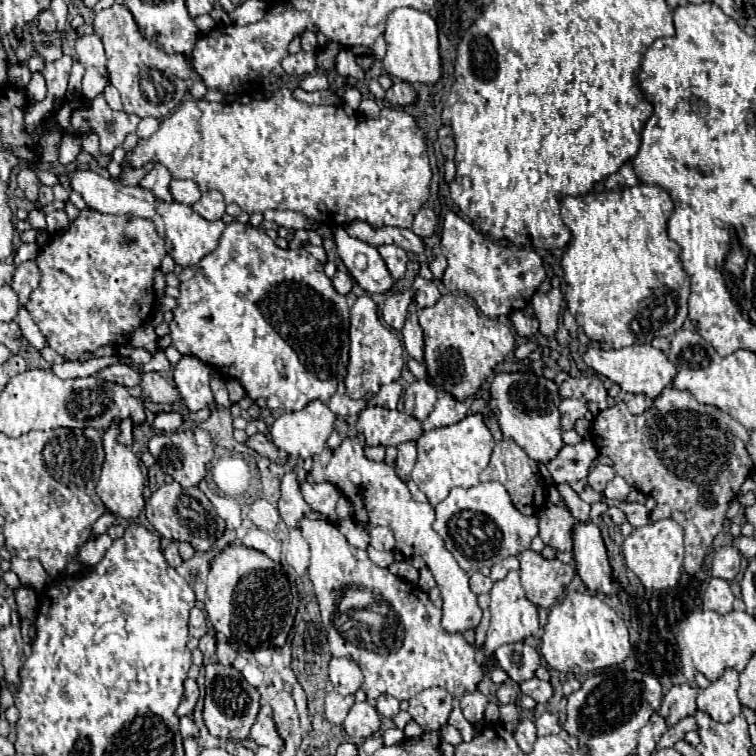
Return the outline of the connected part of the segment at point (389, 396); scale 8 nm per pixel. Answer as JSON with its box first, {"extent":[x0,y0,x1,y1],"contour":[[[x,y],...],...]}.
{"extent":[374,382,402,408],"contour":[[[392,382],[390,386],[382,386],[380,388],[380,392],[376,394],[376,398],[374,398],[374,402],[376,404],[382,404],[382,406],[386,406],[386,408],[396,408],[396,404],[398,404],[398,400],[400,400],[400,394],[402,394],[402,386],[398,384],[398,382]]]}

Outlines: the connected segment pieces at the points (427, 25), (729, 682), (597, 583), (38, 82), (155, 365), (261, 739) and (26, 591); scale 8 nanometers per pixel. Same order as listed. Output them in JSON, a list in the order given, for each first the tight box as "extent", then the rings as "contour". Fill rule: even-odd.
[{"extent":[382,8,440,84],"contour":[[[398,8],[390,12],[384,40],[388,44],[388,52],[382,64],[390,76],[410,84],[416,82],[434,84],[440,78],[438,27],[435,19],[428,12],[420,12],[414,8]]]},{"extent":[696,668,742,722],"contour":[[[728,668],[718,680],[710,682],[708,688],[698,692],[696,698],[698,710],[710,714],[716,722],[730,722],[742,710],[736,692],[738,692],[738,672]]]},{"extent":[574,524,618,594],"contour":[[[576,524],[574,528],[574,560],[582,582],[596,592],[616,594],[618,584],[610,576],[606,548],[596,524]]]},{"extent":[26,72,46,100],"contour":[[[32,72],[30,84],[26,86],[26,92],[32,100],[42,100],[46,96],[46,84],[44,84],[44,76],[40,72]]]},{"extent":[136,350,170,372],"contour":[[[158,350],[158,352],[152,356],[152,360],[150,360],[148,364],[144,364],[144,366],[140,366],[140,368],[136,368],[136,370],[138,370],[138,372],[150,372],[150,370],[168,372],[168,370],[170,370],[170,362],[168,362],[164,350]]]},{"extent":[250,704,282,750],"contour":[[[264,704],[258,712],[258,718],[250,730],[250,738],[258,744],[258,746],[268,746],[272,750],[280,750],[282,748],[282,740],[274,728],[274,720],[272,720],[272,708],[268,704]]]},{"extent":[16,588,38,618],"contour":[[[18,588],[16,592],[16,606],[22,618],[34,618],[38,608],[38,596],[32,588]]]}]

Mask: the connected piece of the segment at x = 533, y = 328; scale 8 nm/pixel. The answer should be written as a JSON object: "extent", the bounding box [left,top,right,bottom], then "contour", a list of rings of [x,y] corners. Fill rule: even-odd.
{"extent":[510,312,538,336],"contour":[[[514,312],[510,316],[510,320],[520,336],[532,336],[534,332],[538,332],[538,320],[536,318],[528,318],[522,312]]]}

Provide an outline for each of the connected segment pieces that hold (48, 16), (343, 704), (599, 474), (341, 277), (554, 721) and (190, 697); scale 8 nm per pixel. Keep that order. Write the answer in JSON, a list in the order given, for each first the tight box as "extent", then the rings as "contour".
[{"extent":[38,10,56,32],"contour":[[[44,10],[44,12],[38,16],[38,28],[40,28],[42,32],[54,32],[54,30],[56,30],[56,20],[54,20],[52,10]]]},{"extent":[324,692,354,724],"contour":[[[328,692],[326,694],[326,702],[324,702],[324,708],[326,708],[326,718],[332,722],[332,724],[342,724],[350,706],[354,704],[354,696],[342,696],[338,692]]]},{"extent":[588,464,616,492],"contour":[[[596,464],[590,468],[590,474],[588,474],[588,484],[596,490],[596,492],[602,492],[606,482],[612,480],[616,476],[614,468],[608,466],[608,464]]]},{"extent":[332,272,352,294],"contour":[[[336,272],[332,278],[332,284],[340,294],[348,294],[352,290],[352,278],[346,272]]]},{"extent":[536,712,562,736],"contour":[[[544,712],[544,714],[536,720],[536,730],[538,730],[538,736],[548,736],[548,734],[558,734],[558,732],[562,730],[562,726],[560,726],[556,714]]]},{"extent":[178,680,198,716],"contour":[[[186,680],[184,682],[184,698],[182,698],[182,702],[180,702],[180,706],[178,706],[178,716],[188,716],[188,714],[192,714],[192,710],[194,710],[194,706],[196,706],[196,700],[198,700],[198,684],[196,684],[196,680]]]}]

